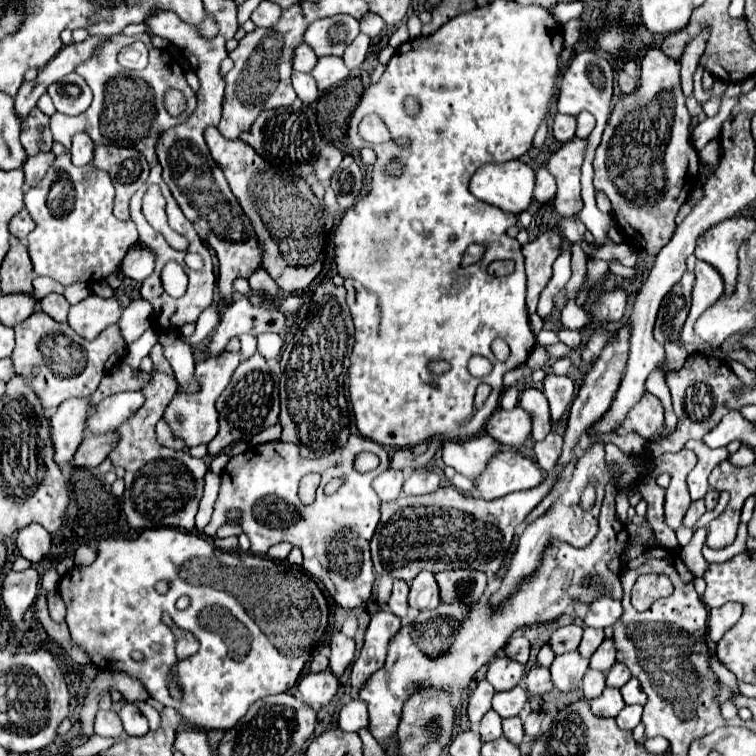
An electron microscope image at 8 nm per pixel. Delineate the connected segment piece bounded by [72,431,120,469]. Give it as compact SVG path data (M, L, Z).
M108 431L104 435L86 437L82 441L82 445L78 447L72 463L76 467L86 467L86 469L98 467L108 457L112 447L116 447L116 439L120 439L120 435L114 433L114 431Z

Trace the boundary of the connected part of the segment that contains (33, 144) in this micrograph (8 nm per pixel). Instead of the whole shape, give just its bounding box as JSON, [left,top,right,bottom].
[20,109,52,157]

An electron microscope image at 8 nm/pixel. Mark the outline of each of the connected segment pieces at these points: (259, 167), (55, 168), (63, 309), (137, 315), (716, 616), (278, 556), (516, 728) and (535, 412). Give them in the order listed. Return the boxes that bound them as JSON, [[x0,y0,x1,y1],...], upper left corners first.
[[204,127,334,293],[24,153,138,287],[40,293,70,321],[118,297,152,343],[708,603,744,643],[268,543,292,561],[502,717,524,745],[520,387,550,441]]

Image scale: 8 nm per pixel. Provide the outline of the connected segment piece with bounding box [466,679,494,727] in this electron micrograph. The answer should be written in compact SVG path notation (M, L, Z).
M484 679L478 683L478 687L472 691L470 699L468 699L468 719L470 723L476 727L480 723L480 719L490 711L490 701L492 701L492 695L494 695L494 689L492 685Z

